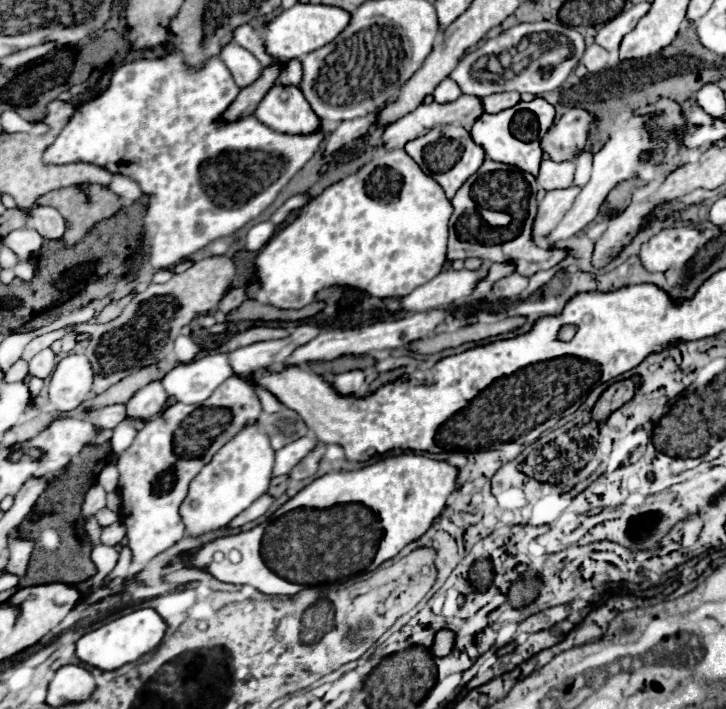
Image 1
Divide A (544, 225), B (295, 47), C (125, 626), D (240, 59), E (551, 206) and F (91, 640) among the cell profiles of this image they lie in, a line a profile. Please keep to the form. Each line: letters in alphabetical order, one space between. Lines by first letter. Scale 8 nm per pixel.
A E
B
C F
D

